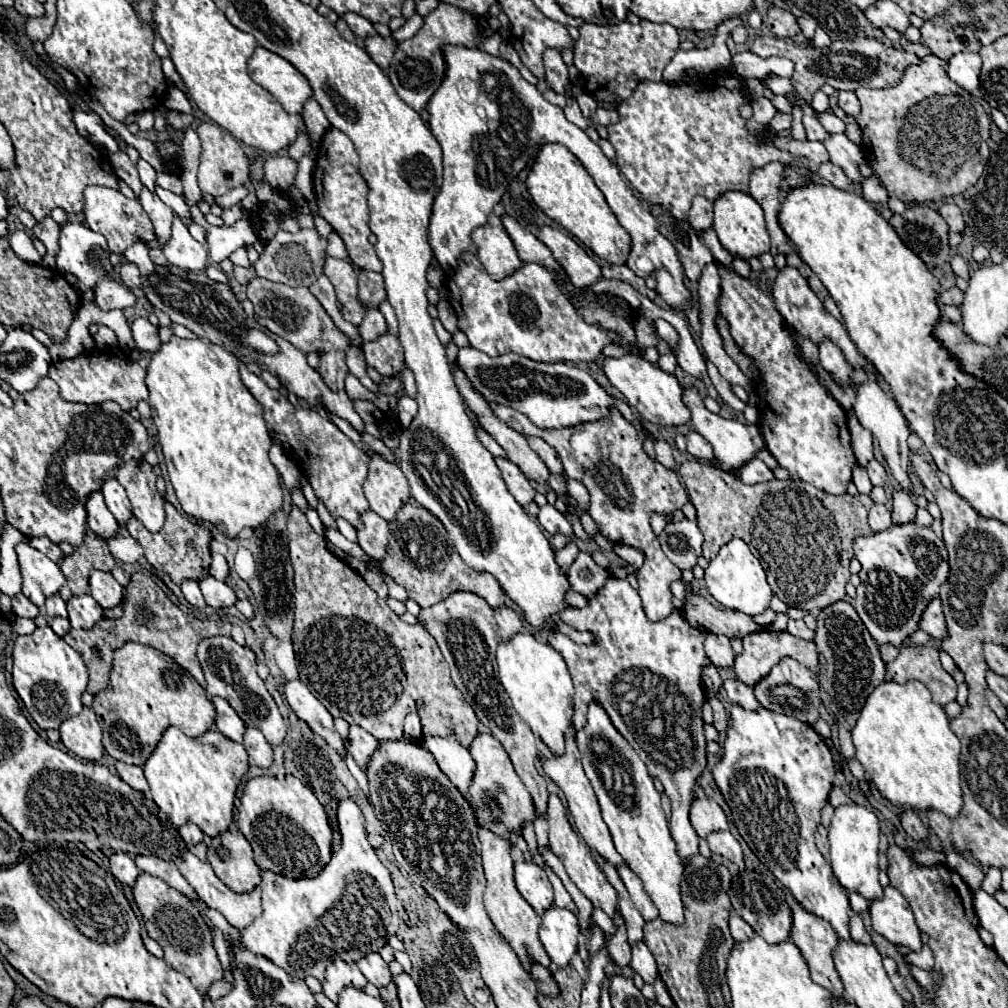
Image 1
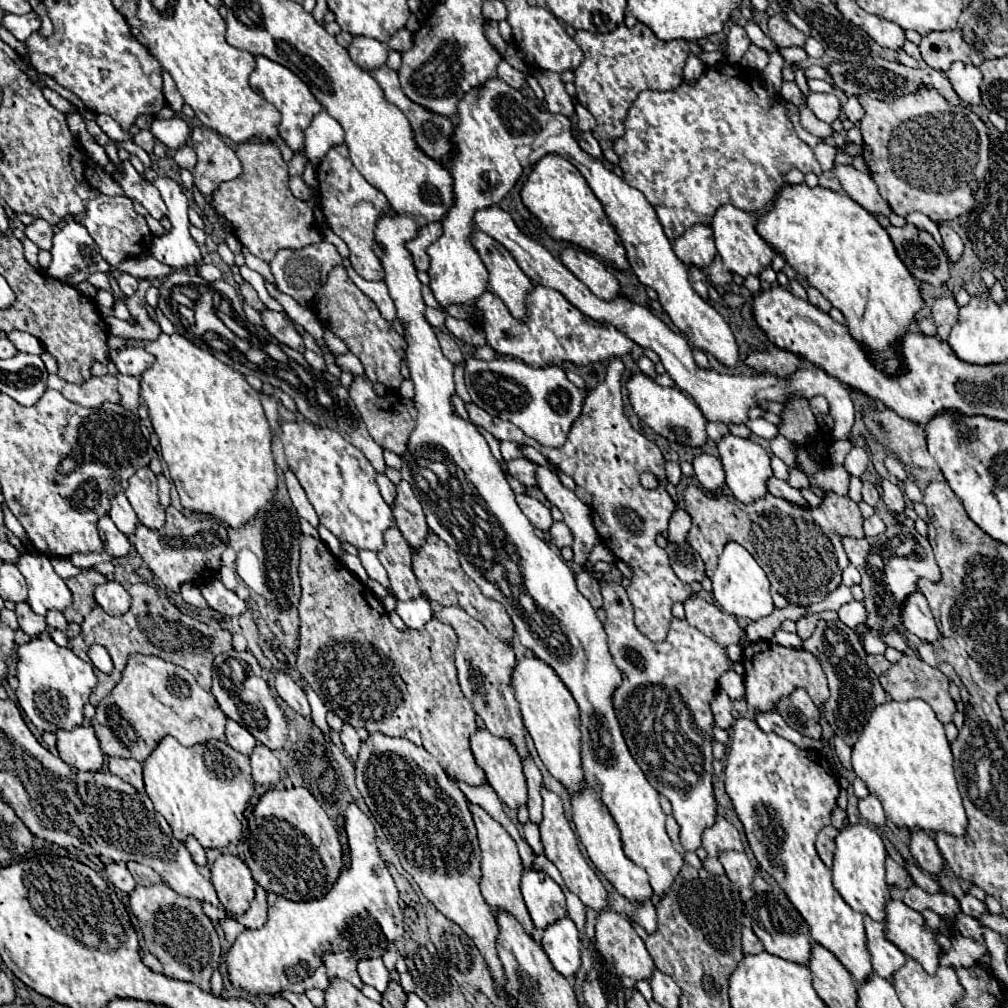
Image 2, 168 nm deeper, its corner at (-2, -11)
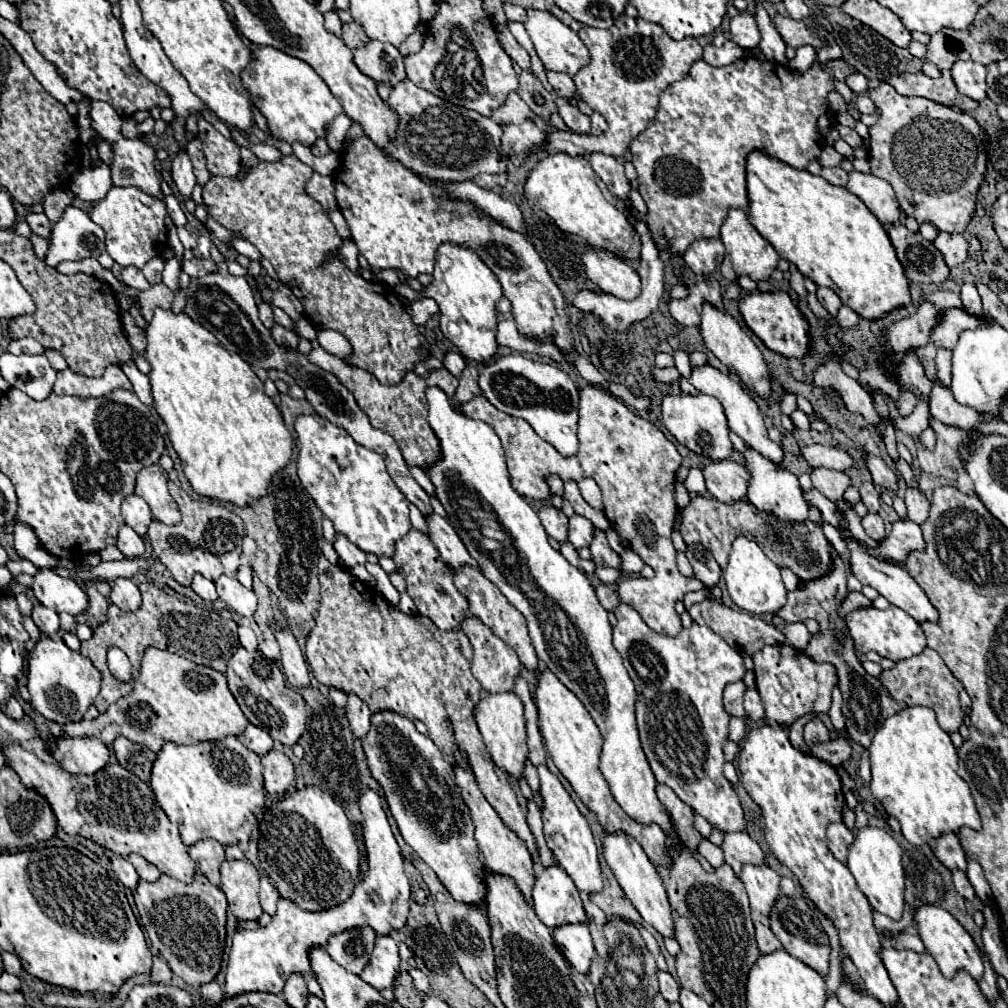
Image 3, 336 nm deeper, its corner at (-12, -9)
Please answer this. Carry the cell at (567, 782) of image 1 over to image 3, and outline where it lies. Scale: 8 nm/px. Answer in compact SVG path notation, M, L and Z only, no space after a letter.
M606 834L604 840L604 858L608 862L608 866L612 868L618 884L622 886L626 898L634 904L634 908L640 912L640 916L654 926L664 938L674 936L674 922L672 922L672 908L666 896L666 888L662 884L662 878L658 874L658 870L652 866L652 862L648 860L646 852L640 848L640 844L626 836L626 834Z

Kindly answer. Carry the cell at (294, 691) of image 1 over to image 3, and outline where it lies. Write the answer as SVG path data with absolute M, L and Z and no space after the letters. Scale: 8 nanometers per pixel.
M274 626L274 636L278 640L280 646L280 654L282 654L282 666L284 666L284 674L286 680L296 686L308 686L310 684L310 674L308 674L308 664L304 660L304 654L294 638L294 634L290 632L290 628L284 626Z

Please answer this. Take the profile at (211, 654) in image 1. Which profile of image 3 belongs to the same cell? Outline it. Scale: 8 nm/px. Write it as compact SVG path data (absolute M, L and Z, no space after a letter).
M238 648L234 656L228 660L226 676L230 692L240 704L244 716L254 726L262 728L284 746L294 746L298 742L306 728L306 704L296 690L286 686L284 674L280 672L276 662L264 658L260 652L248 652L244 648Z

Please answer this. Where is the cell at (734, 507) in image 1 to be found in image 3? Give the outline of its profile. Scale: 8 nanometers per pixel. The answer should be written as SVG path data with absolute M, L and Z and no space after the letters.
M696 496L690 500L690 504L684 508L682 514L682 524L680 532L686 544L704 544L706 548L712 550L716 562L724 568L728 564L728 554L730 554L730 544L738 536L752 538L778 566L788 566L802 582L820 578L828 574L832 566L832 546L826 540L820 524L814 524L806 520L804 524L788 524L778 520L772 514L760 512L754 504L740 500L734 504L724 504L718 502L716 498L706 498L706 496Z

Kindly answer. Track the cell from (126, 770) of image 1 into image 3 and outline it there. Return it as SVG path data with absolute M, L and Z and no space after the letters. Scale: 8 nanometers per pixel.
M118 736L112 746L114 746L114 754L116 754L120 766L134 772L144 782L150 778L150 768L156 758L156 754L150 748L144 748L124 736Z

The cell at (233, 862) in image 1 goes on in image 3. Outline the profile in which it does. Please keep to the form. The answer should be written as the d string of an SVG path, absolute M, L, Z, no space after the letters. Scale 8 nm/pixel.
M226 860L220 874L230 912L238 920L258 920L264 914L258 904L258 870L246 860Z

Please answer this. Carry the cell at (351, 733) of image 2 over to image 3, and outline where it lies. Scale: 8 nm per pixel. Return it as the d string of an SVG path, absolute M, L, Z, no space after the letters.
M348 694L346 716L350 720L350 728L352 728L354 736L356 738L364 738L366 732L370 730L370 716L372 716L368 704L364 704L364 700L360 700L358 696Z

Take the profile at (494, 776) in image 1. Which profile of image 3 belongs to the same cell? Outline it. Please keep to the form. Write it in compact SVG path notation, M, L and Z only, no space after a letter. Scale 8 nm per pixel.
M514 692L488 694L476 704L474 718L494 764L504 772L508 772L510 776L514 776L516 780L524 776L524 760L528 758L528 748L526 748L526 720L522 700Z

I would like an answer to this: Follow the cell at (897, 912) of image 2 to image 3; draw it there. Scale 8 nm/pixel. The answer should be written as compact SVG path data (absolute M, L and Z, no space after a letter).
M924 906L916 910L916 922L918 922L918 934L922 938L922 942L926 944L928 952L932 954L932 958L938 962L942 974L946 978L954 978L954 974L958 970L966 970L974 980L982 978L984 972L984 964L982 964L982 956L978 946L974 944L972 936L964 930L964 926L944 908L940 906Z

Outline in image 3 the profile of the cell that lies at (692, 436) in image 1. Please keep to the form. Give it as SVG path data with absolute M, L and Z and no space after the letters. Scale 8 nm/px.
M734 460L708 464L704 468L704 480L706 480L708 492L720 502L732 504L746 498L748 470Z

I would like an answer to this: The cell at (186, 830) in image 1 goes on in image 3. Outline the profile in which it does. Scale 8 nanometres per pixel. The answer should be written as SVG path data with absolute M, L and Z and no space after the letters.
M200 840L188 848L190 858L194 860L198 872L202 872L212 884L220 886L220 864L226 860L224 846L216 840Z

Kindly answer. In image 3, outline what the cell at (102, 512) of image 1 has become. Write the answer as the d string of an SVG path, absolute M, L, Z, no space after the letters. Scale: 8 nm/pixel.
M122 526L118 534L118 548L126 558L140 558L144 554L144 540L130 526Z

